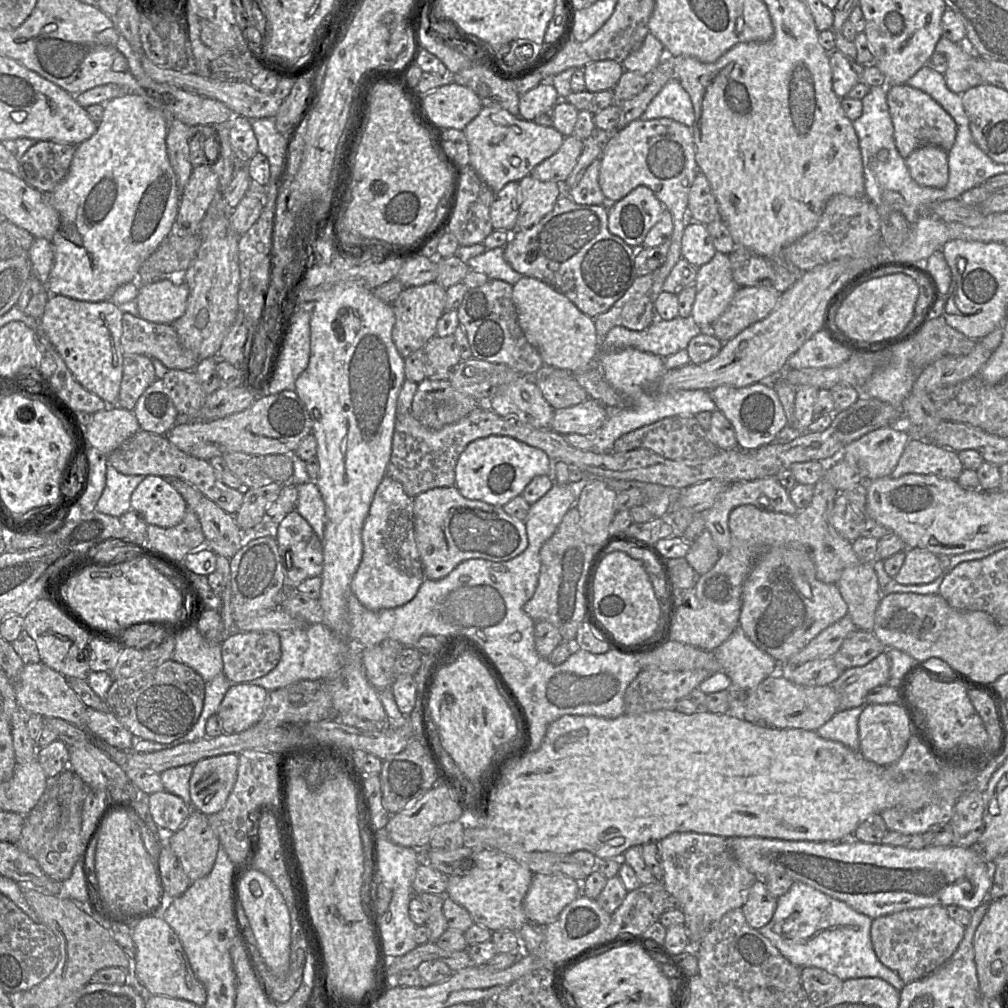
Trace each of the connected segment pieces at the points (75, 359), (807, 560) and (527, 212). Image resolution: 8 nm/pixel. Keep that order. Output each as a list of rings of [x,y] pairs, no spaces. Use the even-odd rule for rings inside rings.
[[[49,292],[40,320],[42,332],[63,358],[75,380],[108,406],[118,405],[123,375],[122,317],[123,312],[111,300],[80,301]]]
[[[775,546],[764,549],[755,560],[753,567],[748,574],[742,591],[742,607],[739,617],[739,625],[746,636],[762,651],[771,655],[780,665],[779,669],[785,669],[783,665],[794,654],[802,650],[820,632],[839,621],[848,614],[848,606],[842,598],[840,591],[834,583],[824,583],[817,579],[814,562],[806,548],[803,546]]]
[[[531,174],[519,182],[520,207],[516,229],[523,230],[537,224],[554,207],[560,196],[565,194],[561,184],[541,181]]]

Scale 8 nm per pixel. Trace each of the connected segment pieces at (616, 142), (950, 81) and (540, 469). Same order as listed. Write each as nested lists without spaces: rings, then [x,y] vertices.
[[[668,118],[634,120],[611,135],[603,145],[600,161],[599,185],[608,203],[621,200],[638,186],[646,186],[655,193],[672,216],[673,232],[669,239],[667,260],[652,273],[654,281],[649,296],[653,303],[663,291],[665,279],[682,258],[681,241],[684,229],[689,222],[688,196],[698,173],[693,129]]]
[[[941,36],[935,52],[946,57],[944,77],[951,91],[961,95],[969,88],[983,84],[983,79],[971,66],[974,51],[965,51],[960,43],[952,42],[945,36]]]
[[[490,435],[469,443],[455,467],[455,486],[462,496],[502,507],[521,495],[527,484],[540,475],[551,473],[551,459],[536,448],[509,436]]]

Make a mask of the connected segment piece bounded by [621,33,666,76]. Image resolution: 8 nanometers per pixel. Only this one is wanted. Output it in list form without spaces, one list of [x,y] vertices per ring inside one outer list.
[[[648,33],[642,45],[631,53],[622,63],[624,71],[649,75],[666,56],[662,43]]]

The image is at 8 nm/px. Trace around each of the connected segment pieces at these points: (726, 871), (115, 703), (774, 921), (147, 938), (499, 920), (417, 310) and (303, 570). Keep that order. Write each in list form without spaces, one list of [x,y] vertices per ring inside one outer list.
[[[674,832],[659,843],[662,883],[679,901],[690,947],[699,944],[711,928],[729,911],[742,908],[757,880],[732,853],[727,838],[695,832]]]
[[[170,659],[155,668],[114,680],[106,702],[134,737],[168,744],[190,732],[198,721],[204,706],[205,684],[194,669]]]
[[[794,881],[788,892],[778,898],[772,919],[758,929],[793,965],[824,969],[845,981],[856,978],[881,978],[900,991],[906,984],[891,969],[878,959],[871,941],[873,919],[850,907],[847,903],[835,899],[803,882]]]
[[[161,914],[133,918],[130,925],[136,946],[133,965],[144,993],[182,999],[203,1007],[207,1000],[206,990],[196,978],[179,937]]]
[[[474,849],[473,867],[465,874],[448,876],[444,896],[465,908],[473,922],[491,932],[518,932],[528,920],[523,901],[532,882],[533,873],[512,857],[497,849]]]
[[[437,282],[405,287],[393,302],[395,324],[392,328],[392,339],[403,358],[422,350],[426,343],[436,336],[438,320],[445,312],[446,289]]]
[[[296,510],[289,512],[279,523],[276,540],[287,583],[298,585],[308,578],[321,576],[322,542]]]

